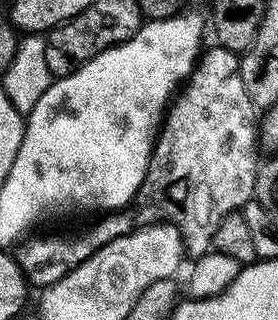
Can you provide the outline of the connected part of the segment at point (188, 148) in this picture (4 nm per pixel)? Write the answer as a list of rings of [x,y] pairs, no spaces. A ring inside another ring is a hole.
[[[212,47],[209,50],[207,48],[195,61],[195,67],[182,85],[181,91],[166,109],[165,119],[154,141],[143,185],[135,195],[133,207],[130,210],[108,211],[98,217],[100,220],[96,224],[91,224],[88,228],[73,233],[72,236],[35,236],[32,240],[24,239],[18,245],[20,248],[17,261],[28,285],[36,284],[36,289],[42,290],[57,283],[61,278],[65,278],[65,274],[81,266],[81,262],[88,260],[97,250],[135,231],[137,225],[169,223],[181,234],[188,257],[204,256],[212,251],[211,243],[217,226],[221,226],[221,222],[228,214],[240,211],[244,204],[251,201],[255,195],[257,171],[257,159],[255,160],[257,109],[245,90],[245,82],[241,82],[240,57],[227,48]]]

